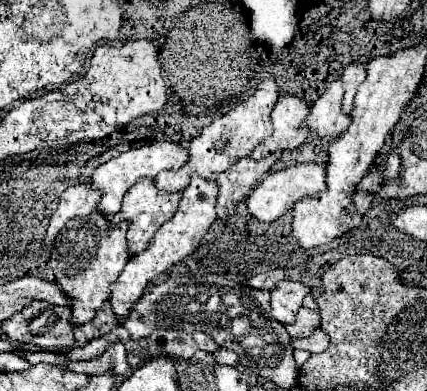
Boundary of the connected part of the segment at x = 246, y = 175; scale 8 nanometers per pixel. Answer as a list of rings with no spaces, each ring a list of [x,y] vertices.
[[[279,154],[261,158],[261,160],[241,158],[231,168],[217,174],[217,178],[215,178],[215,182],[219,186],[217,220],[227,220],[231,216],[231,212],[235,212],[235,206],[239,202],[245,202],[245,198],[263,180],[263,176],[271,170],[271,166],[277,158],[279,158]]]

